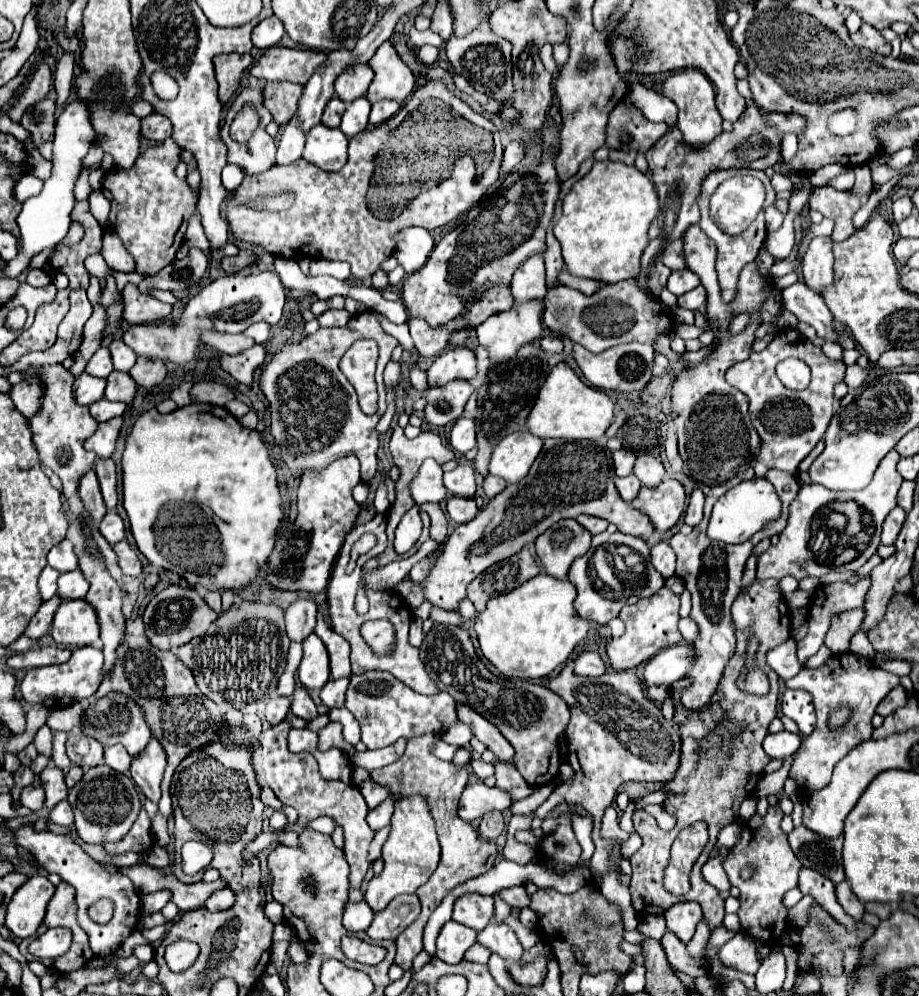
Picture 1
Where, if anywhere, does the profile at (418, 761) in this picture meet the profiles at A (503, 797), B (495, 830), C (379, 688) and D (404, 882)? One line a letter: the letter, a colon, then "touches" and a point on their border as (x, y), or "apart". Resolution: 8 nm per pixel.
A: touches (458, 805)
B: touches (481, 836)
C: touches (423, 734)
D: touches (436, 836)

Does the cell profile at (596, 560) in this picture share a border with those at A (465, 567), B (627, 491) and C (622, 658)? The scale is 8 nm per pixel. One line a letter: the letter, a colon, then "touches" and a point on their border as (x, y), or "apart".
A: touches (632, 535)
B: apart
C: touches (638, 600)

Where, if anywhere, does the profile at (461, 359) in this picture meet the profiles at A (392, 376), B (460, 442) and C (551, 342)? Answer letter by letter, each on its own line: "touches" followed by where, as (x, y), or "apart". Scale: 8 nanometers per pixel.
A: apart
B: apart
C: apart

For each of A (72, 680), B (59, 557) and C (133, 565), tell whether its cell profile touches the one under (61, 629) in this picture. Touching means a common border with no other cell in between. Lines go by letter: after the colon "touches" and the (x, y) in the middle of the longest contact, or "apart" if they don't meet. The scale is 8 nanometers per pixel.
A: touches (82, 647)
B: apart
C: apart

